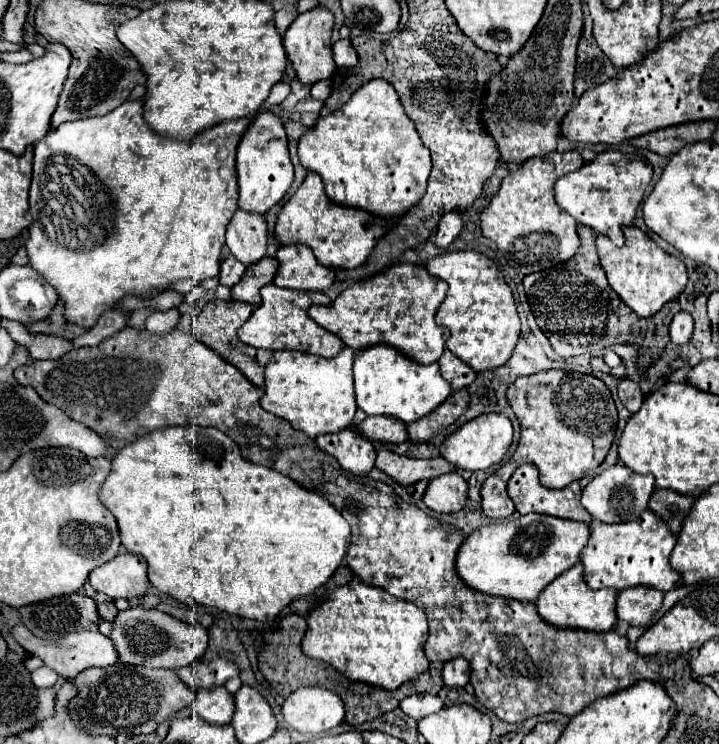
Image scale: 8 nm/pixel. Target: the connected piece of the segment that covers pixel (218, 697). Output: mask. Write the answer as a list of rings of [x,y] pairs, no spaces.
[[[224,687],[196,691],[196,713],[212,725],[228,725],[234,715],[234,697]]]

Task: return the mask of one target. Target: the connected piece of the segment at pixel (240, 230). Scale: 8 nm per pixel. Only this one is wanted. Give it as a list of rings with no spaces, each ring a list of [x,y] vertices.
[[[236,211],[226,229],[226,245],[230,253],[244,265],[258,263],[266,257],[266,217]]]

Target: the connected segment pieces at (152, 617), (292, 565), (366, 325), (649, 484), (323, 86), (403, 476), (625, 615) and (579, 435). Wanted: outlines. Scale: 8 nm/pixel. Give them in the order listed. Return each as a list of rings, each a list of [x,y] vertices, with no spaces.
[[[130,607],[120,611],[112,623],[110,639],[116,647],[118,661],[126,665],[144,665],[152,669],[180,669],[202,659],[208,647],[208,631],[202,625],[178,621],[158,609]]]
[[[166,427],[154,433],[148,433],[146,437],[140,437],[138,441],[126,445],[112,459],[112,471],[100,489],[100,499],[118,521],[124,549],[130,553],[138,553],[148,561],[148,579],[158,591],[168,593],[170,597],[190,607],[204,605],[208,609],[218,609],[218,611],[244,617],[244,619],[254,619],[254,621],[274,621],[282,613],[282,609],[290,605],[290,601],[312,595],[318,587],[322,587],[340,567],[352,541],[350,525],[324,497],[300,487],[296,481],[292,481],[290,477],[274,469],[248,461],[246,457],[240,455],[238,445],[228,435],[220,433],[218,429]]]
[[[400,263],[348,287],[330,307],[312,305],[308,315],[320,327],[338,335],[346,347],[354,349],[354,353],[362,351],[362,347],[368,349],[382,343],[394,347],[420,365],[430,365],[442,357],[450,335],[434,321],[440,303],[446,299],[446,289],[446,283],[442,279],[434,279],[424,267]]]
[[[614,465],[596,475],[582,491],[584,509],[602,523],[626,523],[634,521],[642,511],[648,509],[648,499],[654,491],[654,475],[640,475],[624,465]]]
[[[331,78],[319,81],[311,86],[310,95],[317,100],[325,101],[332,92]]]
[[[380,451],[376,457],[376,467],[384,471],[388,477],[392,477],[398,485],[408,487],[422,479],[436,479],[442,473],[452,473],[456,467],[452,463],[446,463],[446,459],[410,459],[400,457],[390,451]]]
[[[632,587],[618,593],[616,615],[618,621],[628,623],[630,627],[646,627],[654,613],[662,607],[662,591],[650,587]]]
[[[540,371],[536,375],[518,377],[506,391],[522,433],[512,459],[490,475],[482,487],[482,511],[486,517],[510,517],[516,511],[508,497],[508,481],[524,463],[532,463],[542,471],[542,483],[550,489],[562,489],[572,481],[580,481],[594,471],[606,457],[616,435],[618,413],[608,387],[592,375],[570,375],[566,371]]]

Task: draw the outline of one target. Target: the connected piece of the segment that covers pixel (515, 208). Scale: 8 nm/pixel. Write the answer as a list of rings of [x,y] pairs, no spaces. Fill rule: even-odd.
[[[552,151],[546,157],[532,157],[524,161],[514,173],[508,173],[498,189],[498,193],[490,199],[488,207],[480,213],[480,229],[482,235],[492,239],[500,253],[506,257],[508,265],[522,275],[538,273],[544,269],[552,269],[558,263],[566,263],[580,249],[580,237],[576,233],[578,223],[562,211],[562,207],[554,199],[554,183],[578,171],[584,165],[584,159],[578,151],[558,153]]]

